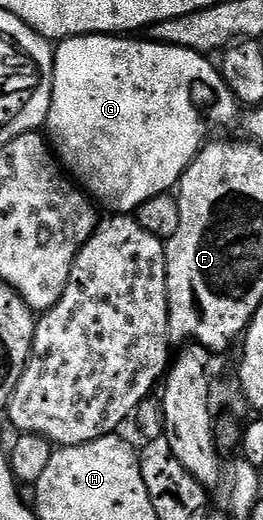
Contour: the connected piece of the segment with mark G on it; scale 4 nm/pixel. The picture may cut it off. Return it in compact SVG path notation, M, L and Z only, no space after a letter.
M89 34L87 36L70 36L67 40L61 40L54 48L54 70L52 71L52 101L48 111L48 122L46 125L46 136L50 141L50 147L58 157L59 163L66 169L67 175L93 201L105 204L112 208L116 214L135 213L136 207L158 194L175 189L180 183L180 175L188 169L188 163L199 154L206 141L219 128L232 128L236 119L242 111L232 91L226 86L220 69L215 63L211 64L209 57L202 52L186 50L182 46L170 46L169 44L158 44L151 38L136 40L140 38L129 38L124 34Z

